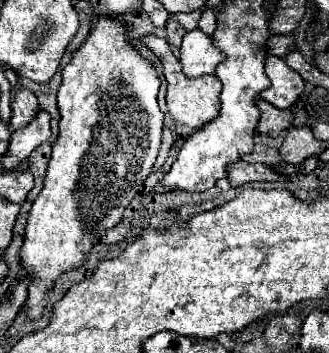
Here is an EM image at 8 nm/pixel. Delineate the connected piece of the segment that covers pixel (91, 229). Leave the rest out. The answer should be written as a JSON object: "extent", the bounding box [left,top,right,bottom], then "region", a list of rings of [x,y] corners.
{"extent":[16,18,164,320],"region":[[[98,18],[82,48],[74,52],[72,62],[62,70],[62,86],[58,90],[58,110],[62,116],[60,134],[52,148],[44,188],[28,212],[24,244],[20,250],[22,276],[16,276],[16,282],[32,278],[28,298],[24,302],[24,310],[32,320],[42,318],[50,286],[68,270],[82,268],[94,244],[100,242],[106,230],[114,228],[122,220],[124,208],[132,202],[144,178],[152,172],[160,150],[164,118],[156,102],[160,80],[150,62],[126,42],[124,30],[122,20]]]}

